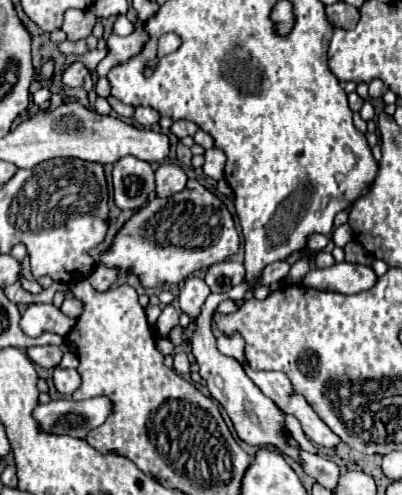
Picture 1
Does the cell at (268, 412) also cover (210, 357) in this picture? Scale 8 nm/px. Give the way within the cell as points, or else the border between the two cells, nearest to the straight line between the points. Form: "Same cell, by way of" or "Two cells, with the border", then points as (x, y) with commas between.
Same cell, by way of (247, 388)

